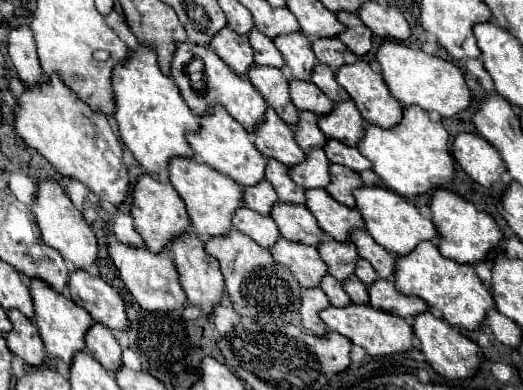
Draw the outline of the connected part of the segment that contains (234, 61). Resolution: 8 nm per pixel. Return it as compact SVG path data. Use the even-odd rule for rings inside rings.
M221 28L209 42L211 50L217 52L225 64L237 74L247 74L247 68L253 64L253 52L247 36L239 36L231 28Z

